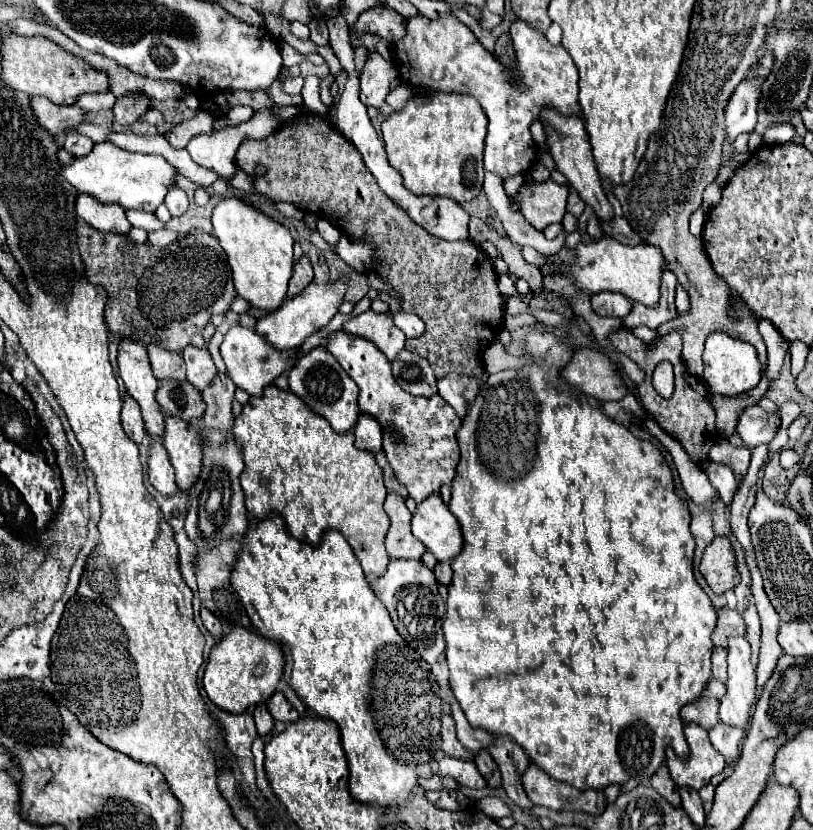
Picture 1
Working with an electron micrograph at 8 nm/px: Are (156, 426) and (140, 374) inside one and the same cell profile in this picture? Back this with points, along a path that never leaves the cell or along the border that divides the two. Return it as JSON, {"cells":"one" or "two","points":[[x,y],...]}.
{"cells":"one","points":[[147,401]]}

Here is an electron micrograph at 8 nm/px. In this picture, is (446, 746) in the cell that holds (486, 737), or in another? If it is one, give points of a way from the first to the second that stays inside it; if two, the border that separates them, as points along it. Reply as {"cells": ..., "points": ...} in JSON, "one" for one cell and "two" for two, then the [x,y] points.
{"cells":"two","points":[[452,715],[452,718],[455,720],[455,729],[457,732],[458,740],[466,748],[469,748],[469,751],[472,751],[475,755]]}

